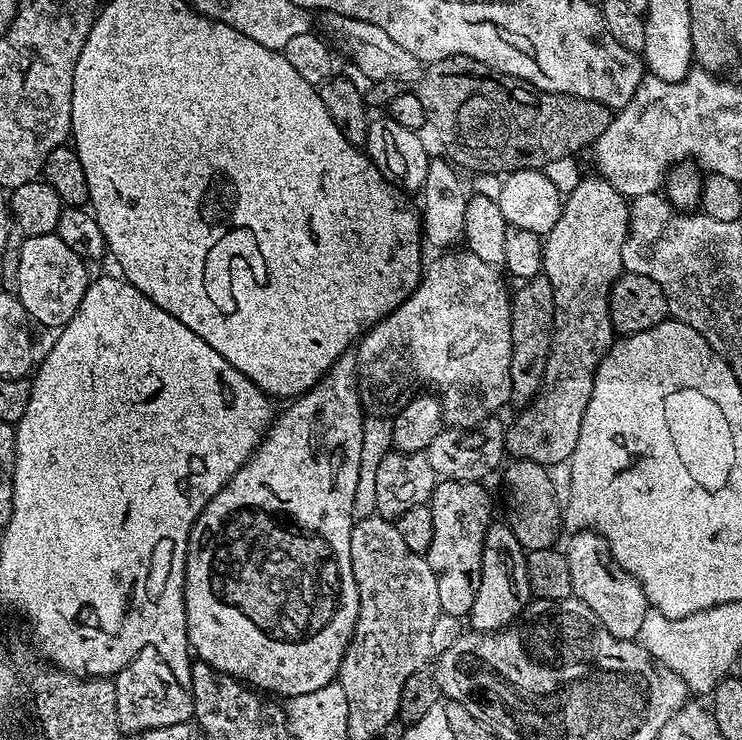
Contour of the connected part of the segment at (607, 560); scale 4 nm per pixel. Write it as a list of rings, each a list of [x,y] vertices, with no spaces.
[[[574,532],[570,539],[572,541],[566,547],[566,555],[570,562],[572,596],[590,606],[590,610],[594,610],[598,617],[598,622],[602,622],[602,626],[606,626],[606,630],[610,630],[614,638],[636,640],[642,630],[642,621],[650,611],[648,599],[639,582],[616,564],[616,559],[608,549],[608,543],[597,532]]]

